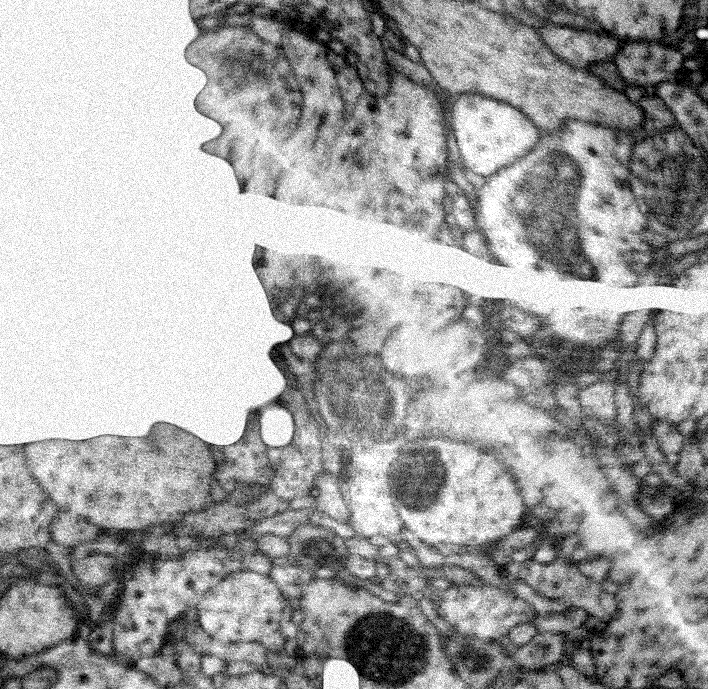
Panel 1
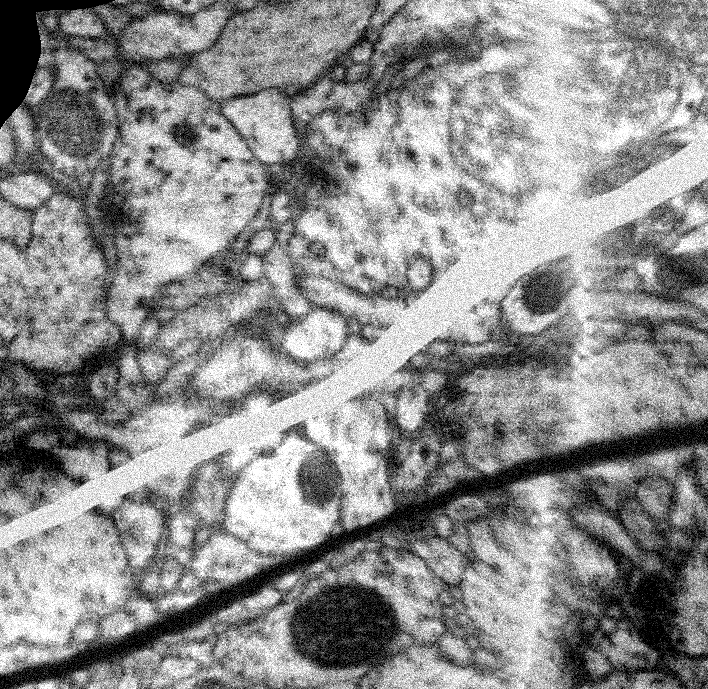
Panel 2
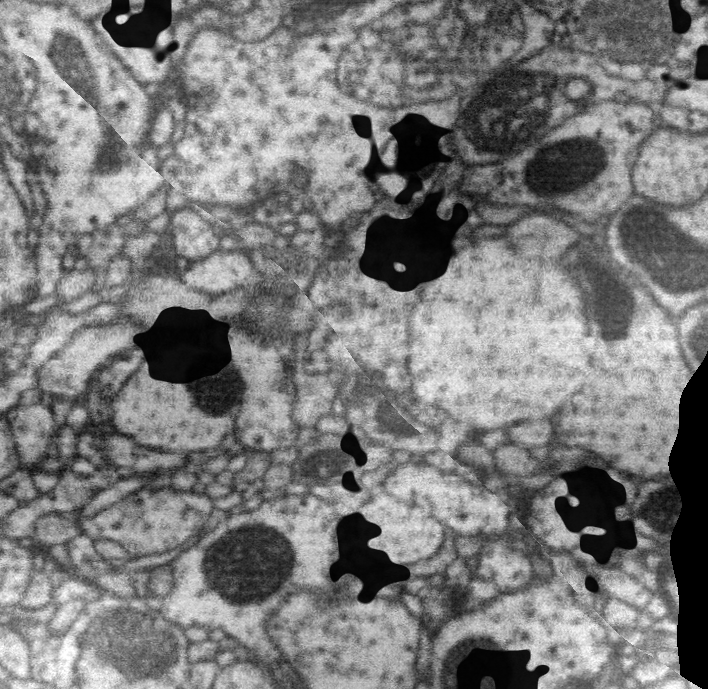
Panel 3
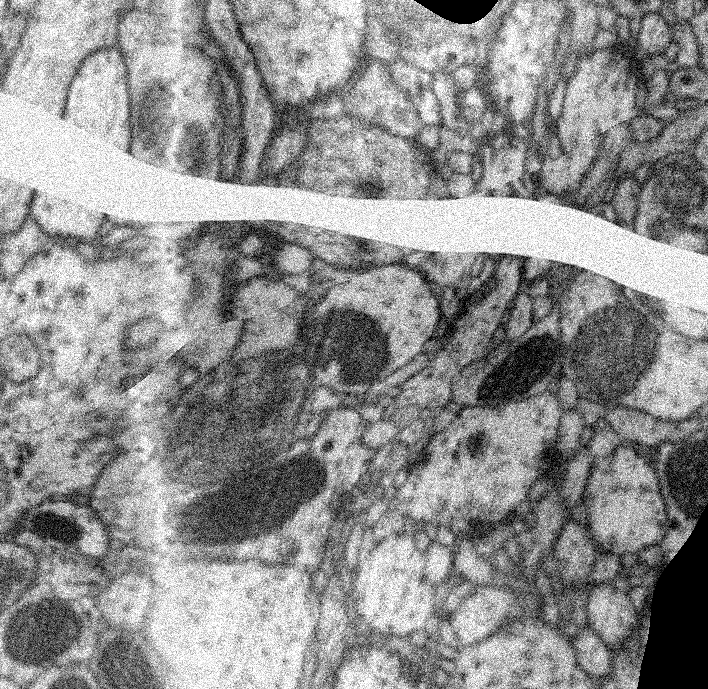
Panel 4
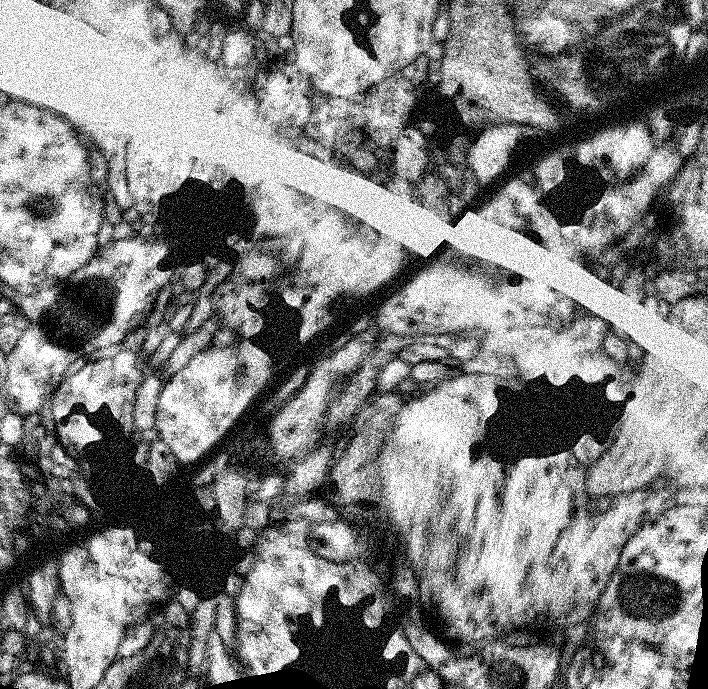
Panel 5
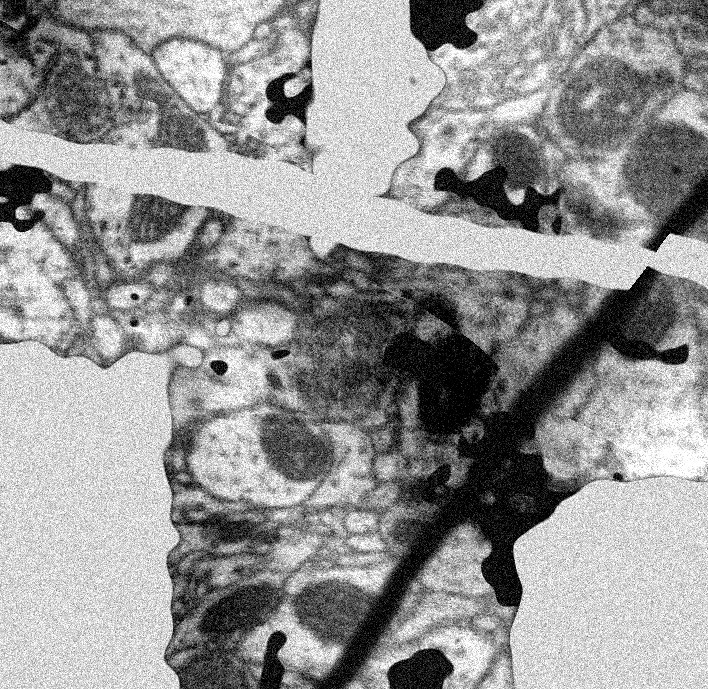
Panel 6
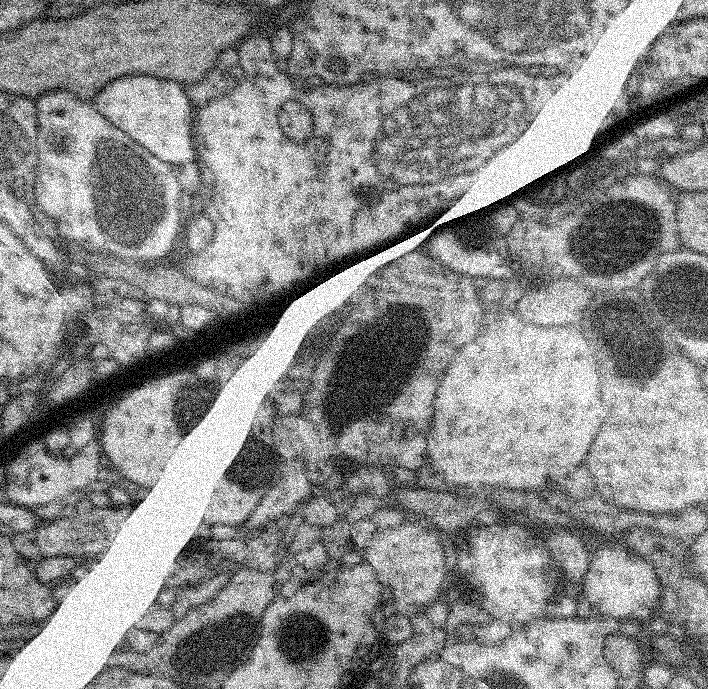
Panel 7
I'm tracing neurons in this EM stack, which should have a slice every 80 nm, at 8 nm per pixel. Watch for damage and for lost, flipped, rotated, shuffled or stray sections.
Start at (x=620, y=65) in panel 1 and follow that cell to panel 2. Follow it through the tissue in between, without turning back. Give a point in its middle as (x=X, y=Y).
(x=80, y=22)

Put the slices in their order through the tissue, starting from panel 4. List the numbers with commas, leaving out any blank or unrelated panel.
4, 7, 6, 1, 3, 2, 5

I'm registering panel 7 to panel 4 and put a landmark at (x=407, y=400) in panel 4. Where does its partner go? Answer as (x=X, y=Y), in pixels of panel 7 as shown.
(x=281, y=537)

